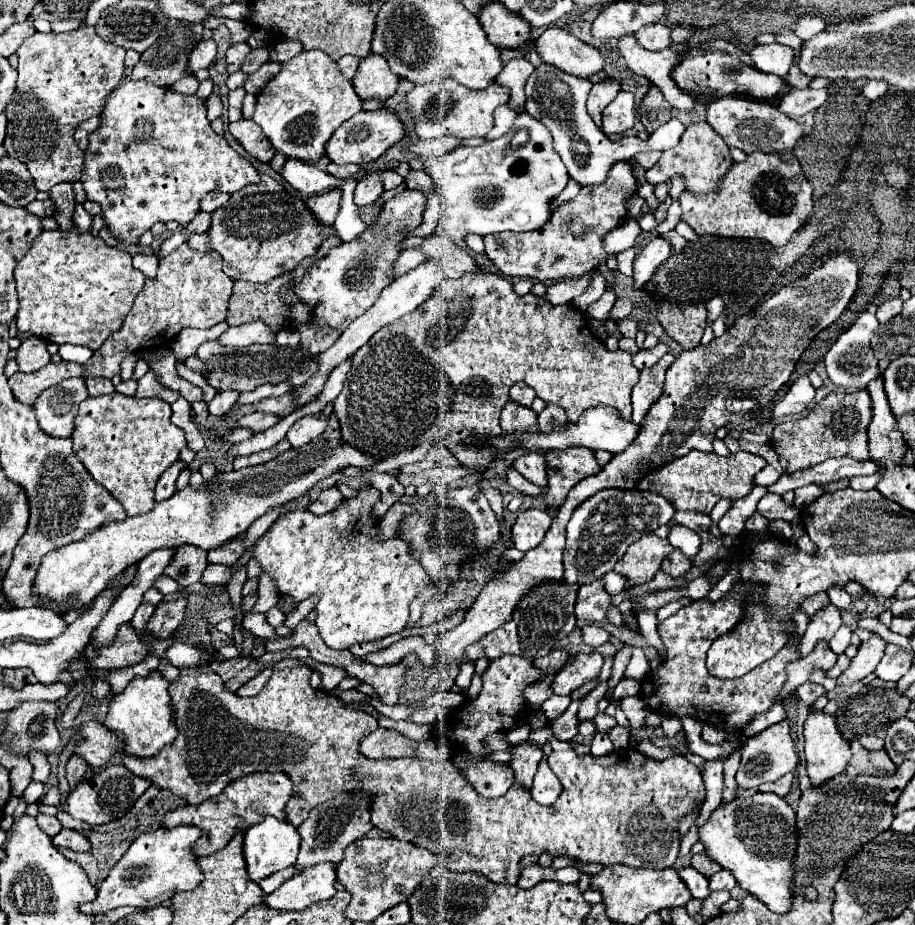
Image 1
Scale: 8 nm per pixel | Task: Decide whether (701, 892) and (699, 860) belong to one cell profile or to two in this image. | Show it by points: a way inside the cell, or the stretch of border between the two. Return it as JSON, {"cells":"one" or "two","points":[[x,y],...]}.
{"cells":"two","points":[[691,865],[693,868],[695,868],[695,870],[702,872],[709,879]]}

